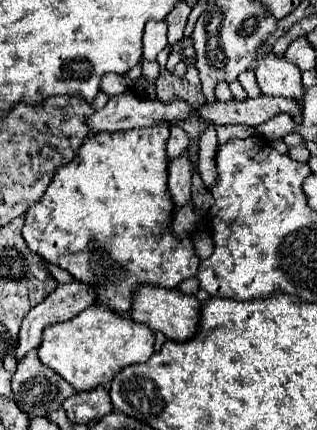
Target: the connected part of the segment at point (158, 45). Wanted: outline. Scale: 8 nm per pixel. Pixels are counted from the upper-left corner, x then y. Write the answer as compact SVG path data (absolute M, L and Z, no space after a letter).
M148 21L144 31L144 59L154 61L166 47L166 21Z

